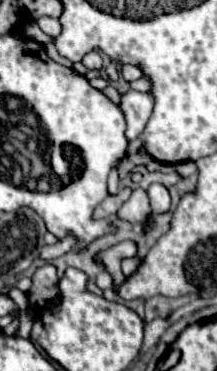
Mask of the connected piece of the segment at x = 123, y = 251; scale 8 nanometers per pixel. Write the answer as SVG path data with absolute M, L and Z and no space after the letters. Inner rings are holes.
M132 241L118 243L118 245L114 245L110 249L104 249L96 255L96 261L100 261L108 269L108 273L112 275L112 279L114 279L112 289L114 291L118 291L118 287L124 283L124 273L120 271L120 261L124 257L132 257L132 255L136 255L136 245Z

